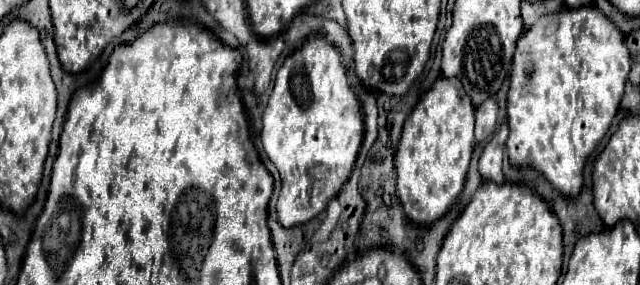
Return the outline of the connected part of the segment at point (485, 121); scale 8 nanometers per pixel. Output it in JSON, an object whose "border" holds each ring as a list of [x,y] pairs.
{"border":[[[495,97],[485,99],[485,103],[481,103],[481,107],[475,109],[475,141],[477,143],[493,135],[497,113],[499,113],[499,103]]]}

